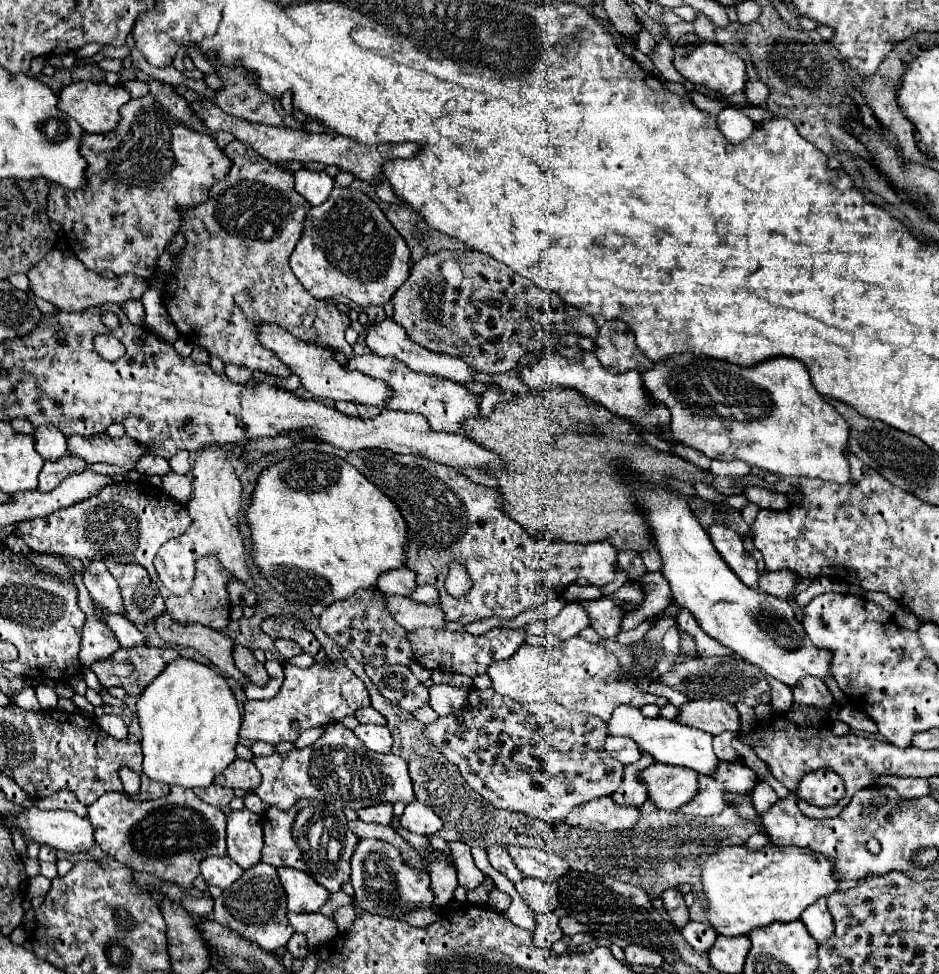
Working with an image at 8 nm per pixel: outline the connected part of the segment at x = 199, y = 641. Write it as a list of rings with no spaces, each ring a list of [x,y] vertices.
[[[167,612],[155,620],[155,628],[165,642],[195,648],[205,658],[209,658],[223,674],[231,676],[241,688],[249,686],[247,676],[243,676],[243,672],[239,672],[239,668],[233,662],[235,642],[231,638],[227,638],[225,634],[221,634],[213,628],[207,628],[203,624],[181,626],[181,624],[173,622]]]

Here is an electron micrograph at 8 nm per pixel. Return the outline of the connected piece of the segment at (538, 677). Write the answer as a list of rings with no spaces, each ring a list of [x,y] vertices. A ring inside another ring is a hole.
[[[581,636],[563,641],[559,646],[529,646],[523,644],[511,658],[499,660],[489,666],[487,674],[493,680],[493,690],[511,700],[529,702],[557,702],[573,712],[595,714],[605,722],[619,704],[631,704],[641,708],[645,704],[667,706],[669,700],[643,690],[637,690],[625,682],[625,672],[619,660],[605,652],[599,644],[591,644]]]

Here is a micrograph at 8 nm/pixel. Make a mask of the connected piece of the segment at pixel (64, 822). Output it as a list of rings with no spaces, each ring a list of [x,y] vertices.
[[[31,806],[21,816],[9,816],[7,822],[25,828],[29,838],[57,850],[87,852],[95,846],[95,828],[91,828],[87,816],[77,816],[69,810],[43,812]]]

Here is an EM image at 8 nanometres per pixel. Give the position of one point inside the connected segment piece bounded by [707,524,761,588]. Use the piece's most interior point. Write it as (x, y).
(728, 543)

